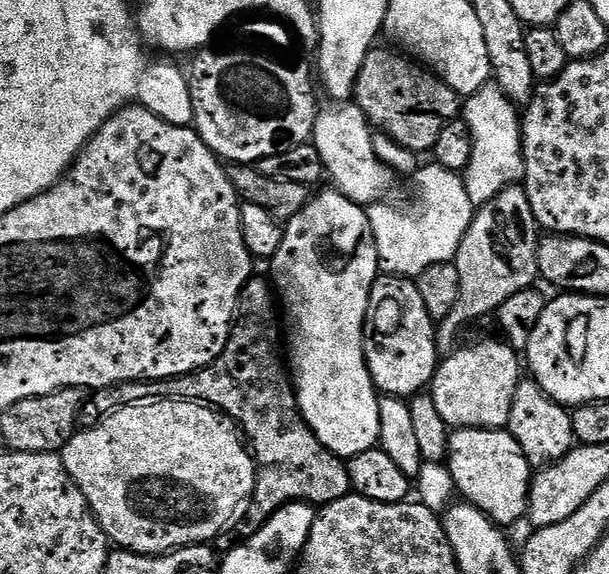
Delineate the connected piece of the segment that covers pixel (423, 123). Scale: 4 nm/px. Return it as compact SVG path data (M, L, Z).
M373 48L366 56L366 60L362 60L362 68L358 72L358 80L356 81L355 105L359 106L360 111L368 117L369 123L377 131L380 129L386 137L393 138L402 149L431 151L442 128L446 128L446 124L457 121L462 110L461 95L452 91L431 70L417 64L403 53L395 53L391 54L388 50Z

